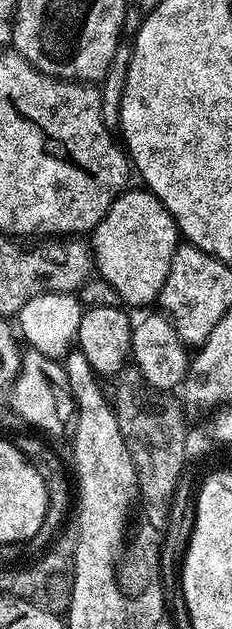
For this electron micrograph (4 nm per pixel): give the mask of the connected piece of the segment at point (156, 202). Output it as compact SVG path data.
M132 191L121 192L119 198L102 218L102 222L98 222L98 226L90 233L90 251L95 271L99 279L110 282L110 286L114 286L114 290L125 305L148 304L151 300L153 303L159 297L162 286L166 282L166 274L170 274L170 262L178 247L176 219L166 210L164 203L153 192Z

